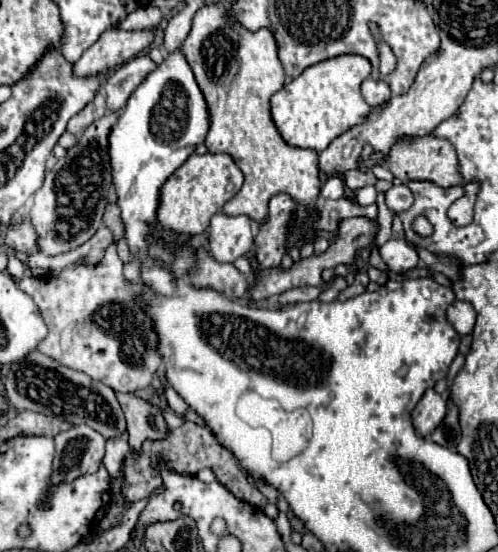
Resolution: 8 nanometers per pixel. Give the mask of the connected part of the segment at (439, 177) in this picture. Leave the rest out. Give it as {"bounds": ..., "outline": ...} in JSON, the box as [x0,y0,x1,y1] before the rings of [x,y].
{"bounds":[387,135,463,189],"outline":[[[425,135],[425,137],[417,137],[417,139],[403,137],[397,145],[393,145],[387,167],[401,181],[431,181],[431,183],[437,183],[437,187],[441,187],[441,189],[449,189],[449,187],[463,183],[463,177],[459,173],[457,153],[455,153],[453,145],[449,141],[437,139],[433,135]]]}

